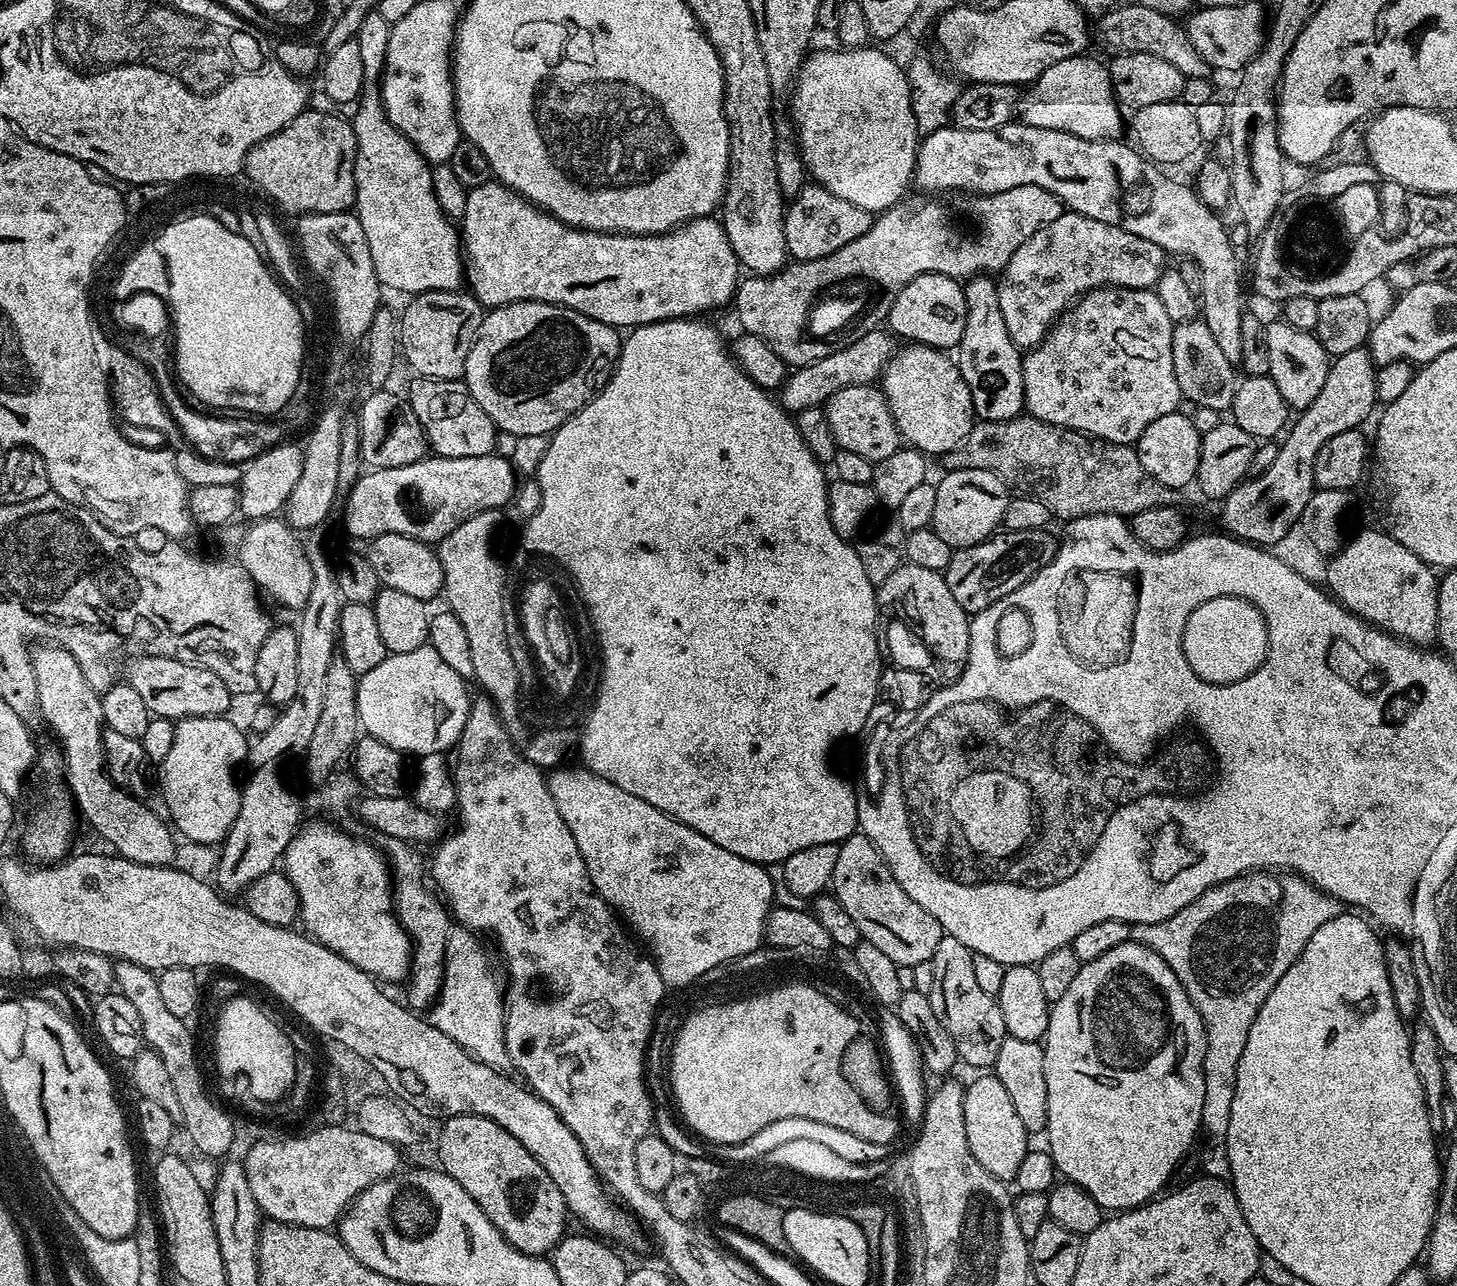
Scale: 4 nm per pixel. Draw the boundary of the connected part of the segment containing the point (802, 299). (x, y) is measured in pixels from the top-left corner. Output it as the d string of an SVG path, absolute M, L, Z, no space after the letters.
M1014 186L1014 190L1002 190L994 194L973 194L971 192L954 192L936 194L924 201L911 212L905 206L888 208L873 219L870 230L862 234L862 238L854 238L854 242L846 242L842 250L834 250L834 254L826 254L824 258L813 260L797 260L789 262L772 276L745 275L736 286L734 305L740 315L741 329L762 338L789 365L796 366L802 358L796 355L796 345L806 332L806 321L809 311L816 304L821 294L835 289L835 284L845 282L867 282L875 286L877 283L888 283L894 286L908 283L922 274L937 272L950 278L963 281L965 278L981 274L999 273L1010 262L1014 250L1026 242L1038 230L1042 230L1062 211L1060 199L1050 190L1042 190L1042 186Z

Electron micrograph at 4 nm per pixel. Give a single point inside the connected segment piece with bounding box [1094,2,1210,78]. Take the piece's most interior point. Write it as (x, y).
(1136, 29)

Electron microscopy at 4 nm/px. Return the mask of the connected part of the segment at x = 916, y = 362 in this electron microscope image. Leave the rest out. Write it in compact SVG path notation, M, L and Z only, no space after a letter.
M909 343L899 352L884 367L882 391L901 437L920 452L940 458L963 443L971 432L974 413L970 390L947 351Z

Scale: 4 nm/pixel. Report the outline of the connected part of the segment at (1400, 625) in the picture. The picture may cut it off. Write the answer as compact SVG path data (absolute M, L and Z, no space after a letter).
M1364 528L1357 536L1345 539L1339 552L1329 559L1332 561L1324 572L1323 583L1335 599L1364 623L1375 624L1381 632L1403 638L1413 646L1431 645L1431 640L1433 643L1437 639L1437 573L1414 550L1406 550L1389 532L1376 528Z

